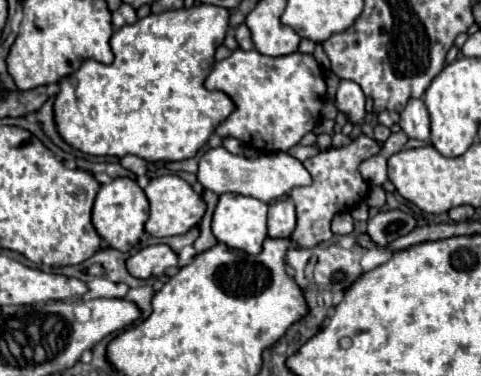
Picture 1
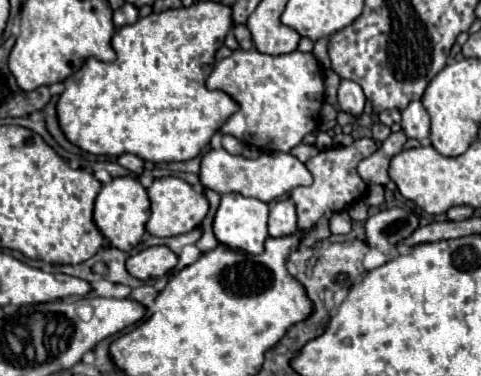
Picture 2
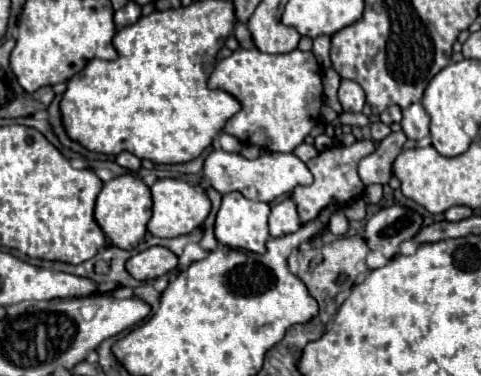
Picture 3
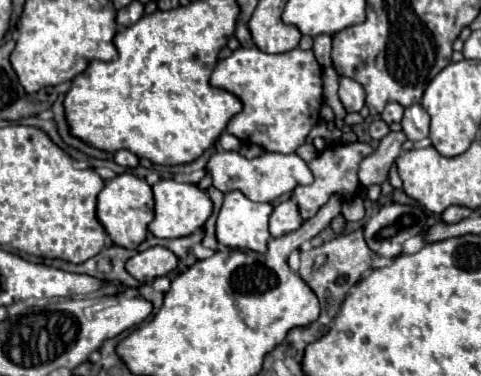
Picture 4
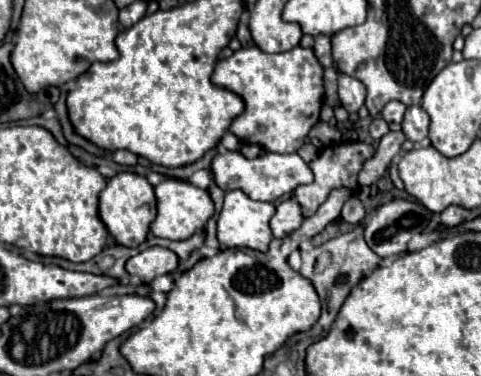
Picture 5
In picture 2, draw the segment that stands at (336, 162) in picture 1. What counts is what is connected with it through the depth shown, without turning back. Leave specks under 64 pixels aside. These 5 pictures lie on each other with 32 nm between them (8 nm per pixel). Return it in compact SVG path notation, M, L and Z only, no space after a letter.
M370 138L368 140L354 140L350 146L332 146L328 150L322 150L318 156L314 156L306 162L306 168L314 176L312 186L298 186L290 192L290 198L294 200L296 210L298 210L298 228L300 230L312 228L312 232L304 238L306 246L314 246L314 242L330 236L328 220L334 212L340 212L348 204L364 198L366 184L358 176L356 166L358 166L360 160L368 158L374 152L376 152L376 142L374 140L370 140Z

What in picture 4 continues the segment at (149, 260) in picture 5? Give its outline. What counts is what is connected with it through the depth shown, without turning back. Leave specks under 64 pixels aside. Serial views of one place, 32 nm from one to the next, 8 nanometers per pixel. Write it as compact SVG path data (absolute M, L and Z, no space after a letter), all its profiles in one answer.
M152 246L144 252L138 252L126 262L126 270L144 284L150 284L154 278L172 272L178 266L178 258L174 252L162 246Z

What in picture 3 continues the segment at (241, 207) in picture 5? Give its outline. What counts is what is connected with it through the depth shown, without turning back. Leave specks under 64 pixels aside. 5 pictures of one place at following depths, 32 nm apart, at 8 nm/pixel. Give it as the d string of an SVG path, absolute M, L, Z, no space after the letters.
M240 192L224 194L222 206L220 206L218 216L216 216L216 226L214 226L216 238L224 246L264 254L266 252L266 240L270 238L270 234L268 234L268 216L270 216L270 204L248 200Z

